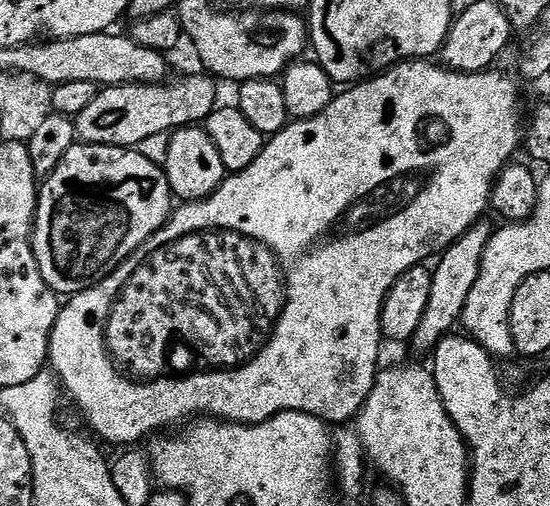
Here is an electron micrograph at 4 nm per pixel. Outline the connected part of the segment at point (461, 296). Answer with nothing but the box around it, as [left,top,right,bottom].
[409,223,493,352]

